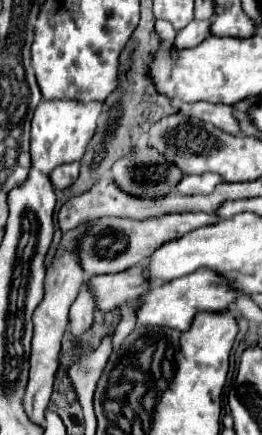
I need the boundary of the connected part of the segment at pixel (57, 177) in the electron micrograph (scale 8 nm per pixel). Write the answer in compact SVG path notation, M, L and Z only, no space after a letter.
M67 163L67 165L59 165L53 173L51 173L51 181L57 189L67 189L71 187L79 177L79 163Z

